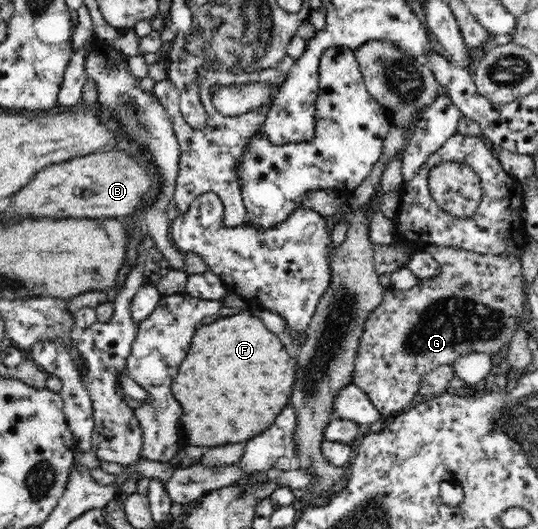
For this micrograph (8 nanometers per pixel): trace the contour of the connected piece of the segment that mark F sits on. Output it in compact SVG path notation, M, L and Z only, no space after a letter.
M244 310L240 315L218 319L210 325L204 325L196 331L192 341L192 353L180 365L176 375L176 393L178 401L184 405L184 421L187 444L212 448L231 443L246 443L252 437L257 437L268 425L276 419L282 407L290 401L290 387L294 385L296 363L280 343L280 339L270 333L252 311Z

